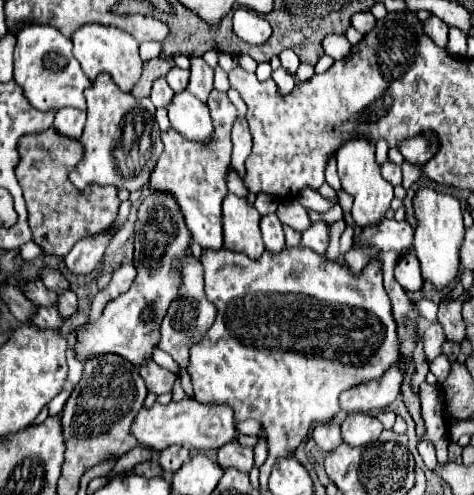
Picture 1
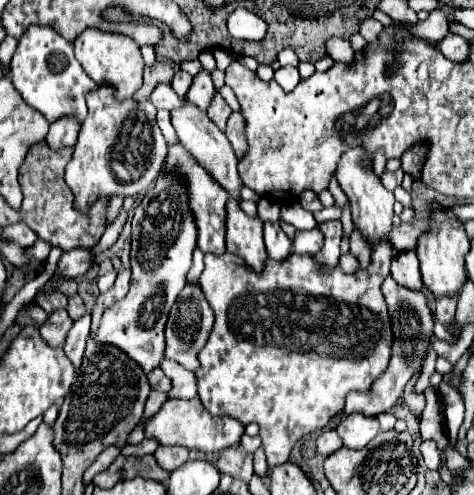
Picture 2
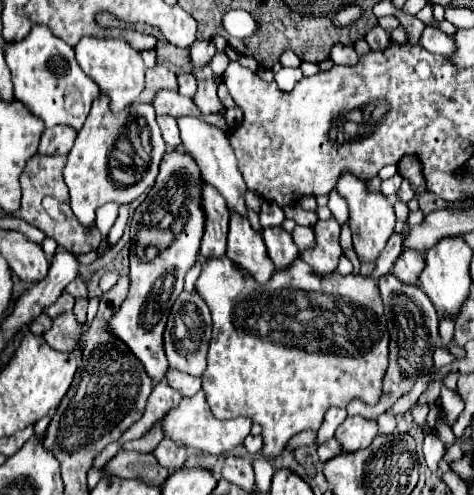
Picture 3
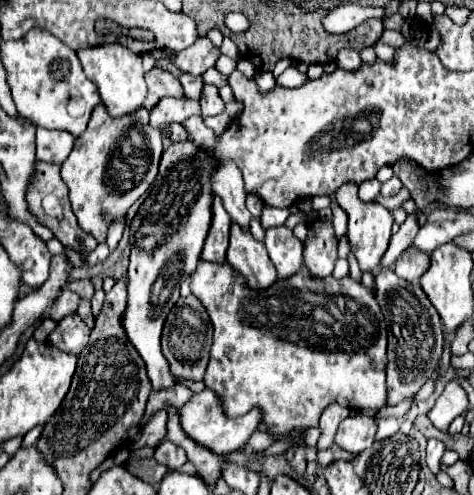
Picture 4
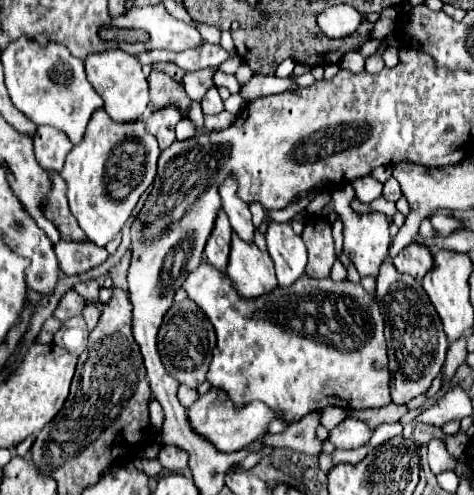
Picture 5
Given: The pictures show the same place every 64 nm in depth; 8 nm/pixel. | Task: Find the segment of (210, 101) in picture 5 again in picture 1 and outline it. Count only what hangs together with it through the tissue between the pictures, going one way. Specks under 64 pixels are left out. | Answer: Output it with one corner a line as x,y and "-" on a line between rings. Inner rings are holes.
192,56
190,58
188,92
194,94
198,100
206,102
208,94
212,90
212,80
214,80
214,70
200,56

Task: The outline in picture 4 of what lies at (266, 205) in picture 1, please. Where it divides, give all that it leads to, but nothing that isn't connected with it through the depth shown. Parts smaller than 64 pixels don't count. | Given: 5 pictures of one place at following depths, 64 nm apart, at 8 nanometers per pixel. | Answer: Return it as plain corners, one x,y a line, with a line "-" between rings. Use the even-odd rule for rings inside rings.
266,204
263,206
262,215
260,217
261,225
264,229
282,226
288,216
290,216
288,210
278,210
278,208
272,208
272,206

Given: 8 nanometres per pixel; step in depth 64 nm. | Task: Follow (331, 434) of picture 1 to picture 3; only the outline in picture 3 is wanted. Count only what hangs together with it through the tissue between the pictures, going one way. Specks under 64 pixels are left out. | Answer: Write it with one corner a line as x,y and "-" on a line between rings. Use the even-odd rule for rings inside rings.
330,438
328,442
324,442
324,444
320,444
318,446
318,456
320,456
320,460
322,462
326,462
326,460
330,460
330,458
334,458
336,454
340,454
342,452
342,448
340,448
340,444
334,440
334,438

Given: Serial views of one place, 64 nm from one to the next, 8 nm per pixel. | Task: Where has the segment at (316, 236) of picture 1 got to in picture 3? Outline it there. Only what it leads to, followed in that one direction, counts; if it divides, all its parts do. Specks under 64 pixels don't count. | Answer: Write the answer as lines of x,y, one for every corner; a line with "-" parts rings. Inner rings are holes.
296,226
292,232
292,238
296,240
298,252
304,252
304,248
310,248
312,244
316,244
316,236
312,232
312,228
304,228
304,226

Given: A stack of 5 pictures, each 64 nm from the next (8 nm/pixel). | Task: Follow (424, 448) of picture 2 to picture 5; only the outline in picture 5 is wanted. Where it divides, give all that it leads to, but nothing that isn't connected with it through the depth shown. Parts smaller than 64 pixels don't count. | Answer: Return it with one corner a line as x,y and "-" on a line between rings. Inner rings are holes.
442,440
428,442
428,464
433,474
438,475
444,470
454,470
456,462
458,460
446,452
446,444

